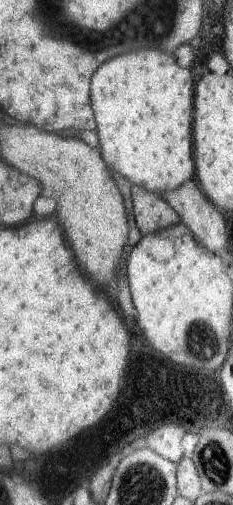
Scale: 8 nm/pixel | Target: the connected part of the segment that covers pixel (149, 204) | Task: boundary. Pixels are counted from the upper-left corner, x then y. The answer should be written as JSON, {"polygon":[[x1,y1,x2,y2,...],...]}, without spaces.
{"polygon":[[137,185,130,186,133,218,141,235,179,224,179,216,160,194]]}

